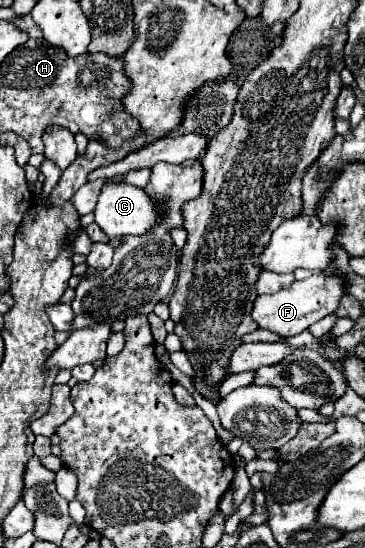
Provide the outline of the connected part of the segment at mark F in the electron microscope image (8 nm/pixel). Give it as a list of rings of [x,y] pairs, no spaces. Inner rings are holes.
[[[314,272],[306,280],[296,280],[292,286],[276,292],[276,294],[262,294],[254,300],[254,308],[250,312],[252,320],[258,328],[266,328],[282,338],[296,336],[304,332],[310,324],[322,320],[324,316],[332,314],[338,308],[338,300],[344,296],[344,280],[342,276],[324,276],[322,272]]]

